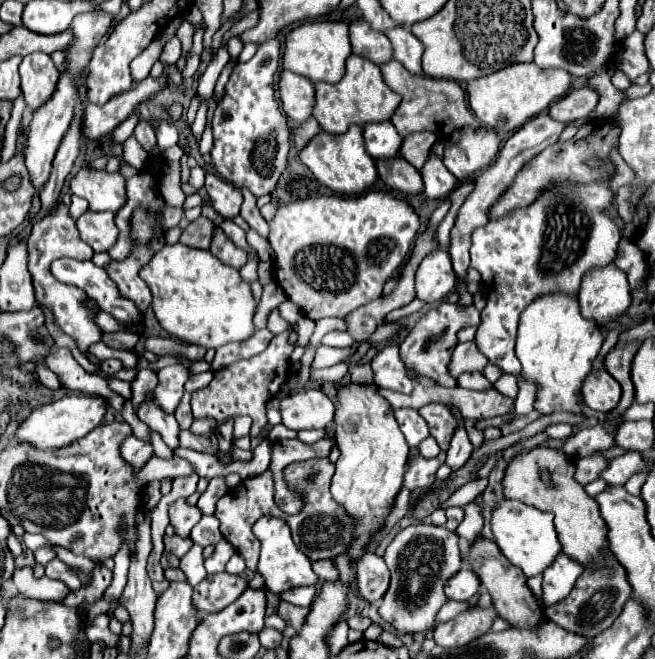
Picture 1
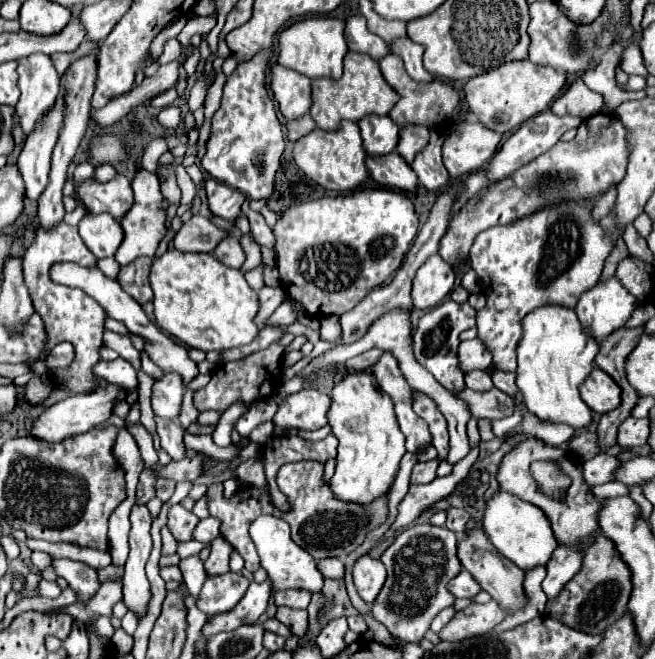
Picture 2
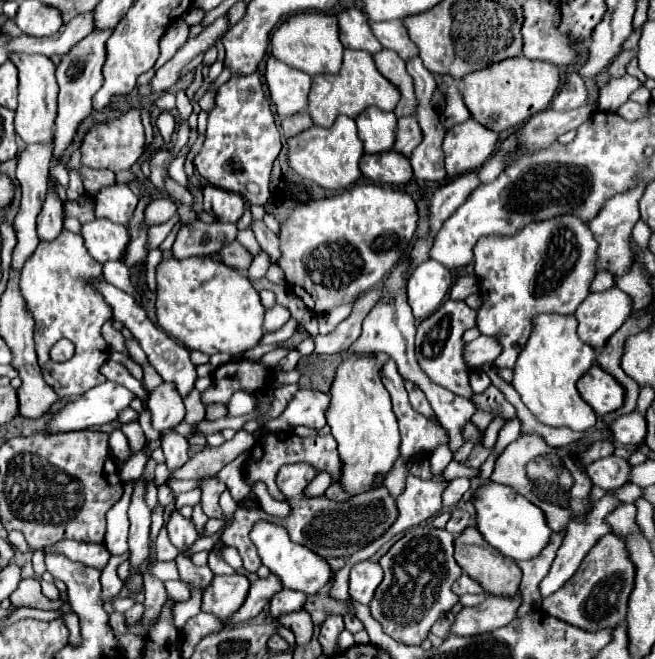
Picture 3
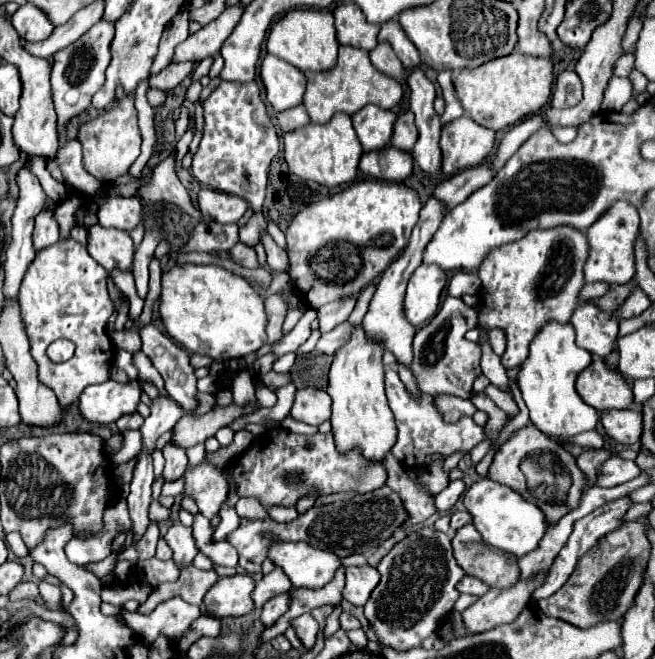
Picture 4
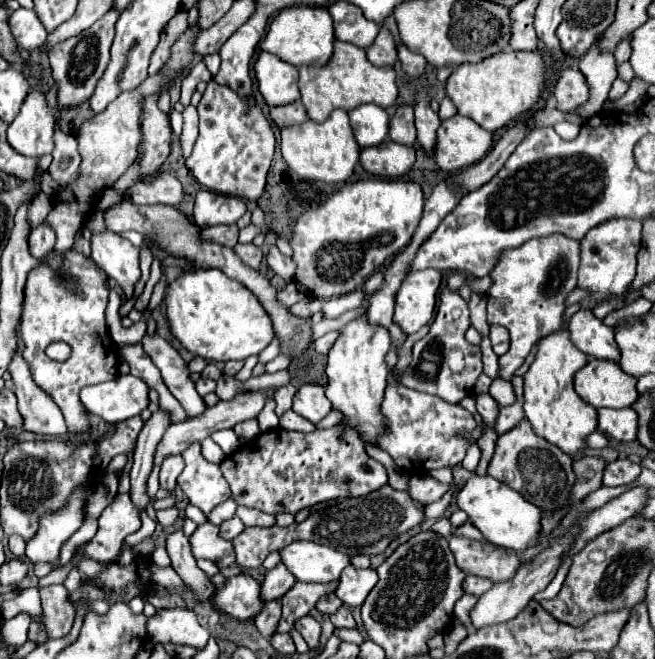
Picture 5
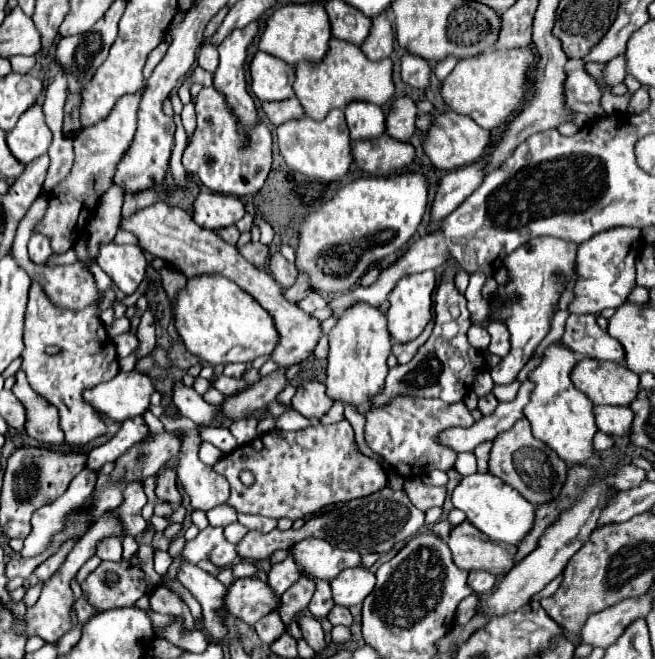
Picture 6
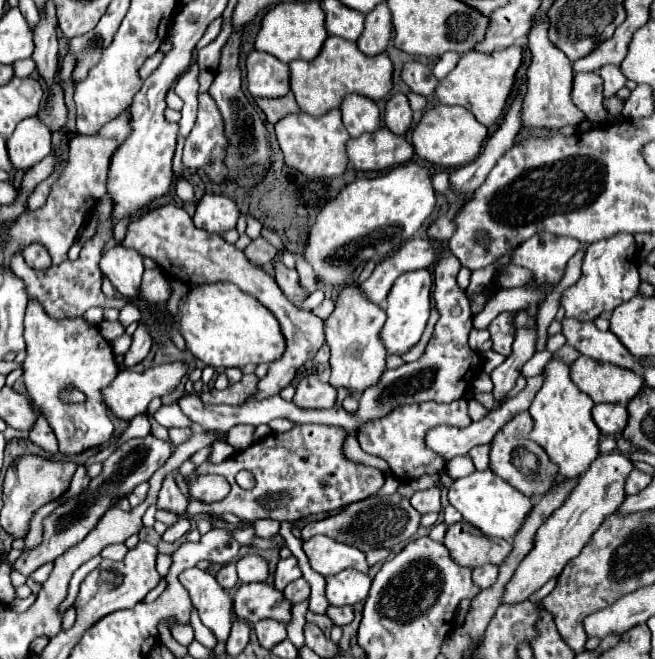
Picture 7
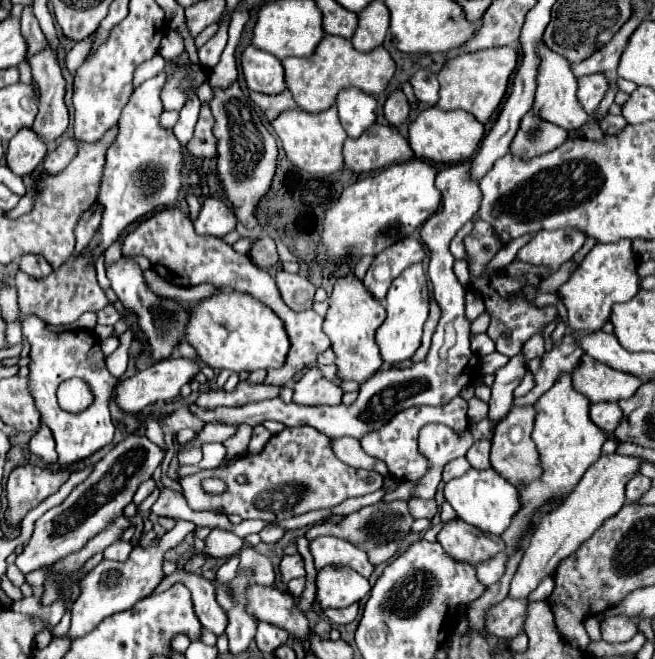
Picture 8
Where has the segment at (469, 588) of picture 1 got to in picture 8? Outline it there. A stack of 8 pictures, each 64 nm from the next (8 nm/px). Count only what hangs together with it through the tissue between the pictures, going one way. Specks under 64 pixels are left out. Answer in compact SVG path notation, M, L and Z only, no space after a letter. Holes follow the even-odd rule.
M570 374L558 376L554 386L536 400L536 404L534 404L536 424L532 430L532 440L540 452L544 474L520 490L522 510L516 514L516 518L512 520L512 526L508 528L508 532L504 532L504 538L502 538L506 542L506 550L496 554L488 562L482 562L476 568L476 576L484 586L490 586L500 580L500 576L504 574L506 556L510 556L514 546L518 544L518 540L524 534L528 534L526 530L530 530L528 528L530 520L534 520L534 516L540 512L540 508L552 500L562 500L568 492L572 492L572 488L578 484L582 474L600 458L600 448L606 442L606 434L590 420L588 408L590 408L590 400L574 390Z

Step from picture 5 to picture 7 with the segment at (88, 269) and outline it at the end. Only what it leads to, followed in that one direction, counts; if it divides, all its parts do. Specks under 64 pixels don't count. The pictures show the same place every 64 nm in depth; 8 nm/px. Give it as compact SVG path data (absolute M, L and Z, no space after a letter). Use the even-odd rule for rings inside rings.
M30 300L24 318L24 338L26 338L26 360L22 362L22 378L32 394L34 402L46 414L50 426L54 428L60 452L78 454L92 446L102 446L112 436L112 422L108 410L102 404L100 390L108 386L118 374L114 362L114 352L108 340L102 338L98 326L78 318L52 318L46 314L38 300ZM66 388L74 388L86 394L84 402L68 404L60 398Z

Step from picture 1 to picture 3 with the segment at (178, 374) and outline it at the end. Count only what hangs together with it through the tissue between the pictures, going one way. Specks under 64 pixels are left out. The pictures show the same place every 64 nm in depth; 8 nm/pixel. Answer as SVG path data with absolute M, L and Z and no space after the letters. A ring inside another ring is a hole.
M160 384L150 392L148 408L152 412L152 426L156 430L178 426L184 418L184 404L182 396L178 396L178 390L174 384Z

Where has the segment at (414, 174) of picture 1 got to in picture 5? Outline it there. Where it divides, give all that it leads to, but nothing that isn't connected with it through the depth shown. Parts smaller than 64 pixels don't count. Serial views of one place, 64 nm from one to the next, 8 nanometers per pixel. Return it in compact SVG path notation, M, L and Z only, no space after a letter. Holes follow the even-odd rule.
M384 142L374 148L362 148L360 166L378 178L400 178L412 168L414 158L416 150L412 146Z

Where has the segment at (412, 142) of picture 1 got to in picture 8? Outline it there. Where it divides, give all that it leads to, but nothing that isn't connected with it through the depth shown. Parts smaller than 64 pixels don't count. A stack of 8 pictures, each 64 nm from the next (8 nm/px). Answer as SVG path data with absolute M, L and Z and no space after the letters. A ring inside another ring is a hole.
M402 92L390 94L386 104L384 104L384 118L388 120L390 126L400 126L408 120L410 116L410 104Z

